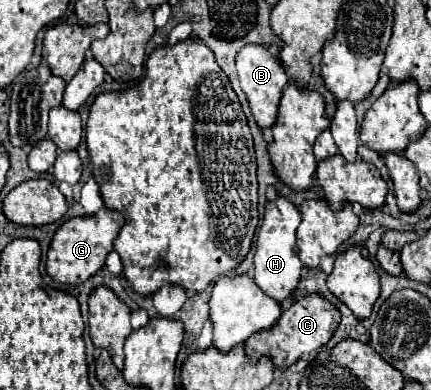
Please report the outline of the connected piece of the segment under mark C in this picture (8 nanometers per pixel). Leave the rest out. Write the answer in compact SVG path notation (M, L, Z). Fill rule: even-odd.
M305 294L305 296L297 296L295 300L297 302L293 302L281 314L281 318L273 328L267 328L265 332L255 332L253 336L249 336L249 340L245 342L245 348L251 360L257 360L259 356L271 356L275 366L285 368L295 360L299 360L303 354L309 354L321 348L333 336L333 332L339 326L341 312L327 298L323 298L321 294Z

